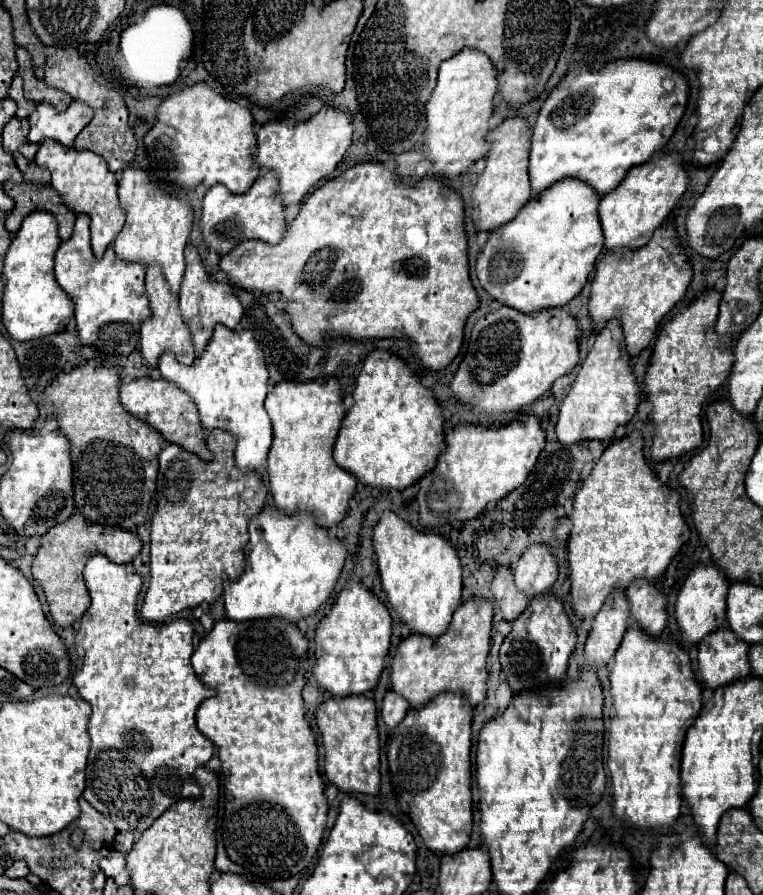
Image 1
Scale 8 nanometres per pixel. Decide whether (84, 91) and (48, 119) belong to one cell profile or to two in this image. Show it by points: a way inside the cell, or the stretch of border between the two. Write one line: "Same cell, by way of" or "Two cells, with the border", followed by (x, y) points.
Two cells, with the border (73, 101), (83, 102), (93, 112), (93, 118), (90, 120), (90, 123), (86, 124), (80, 134), (76, 136), (73, 148)

